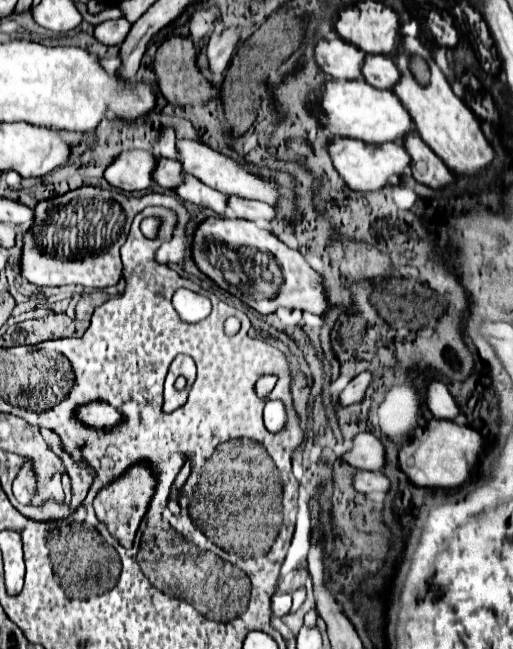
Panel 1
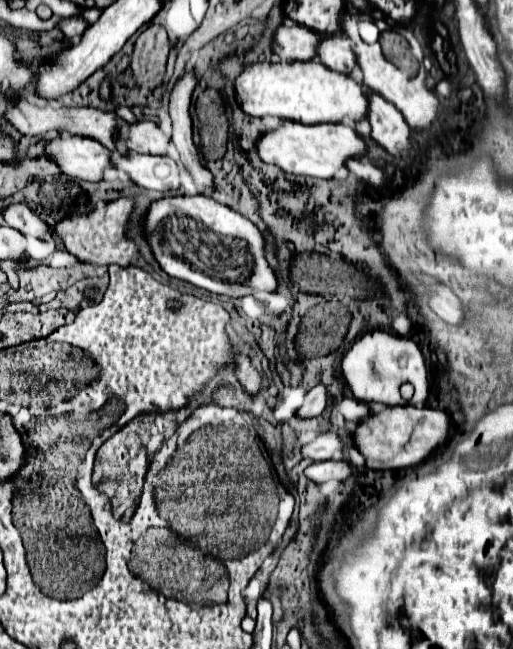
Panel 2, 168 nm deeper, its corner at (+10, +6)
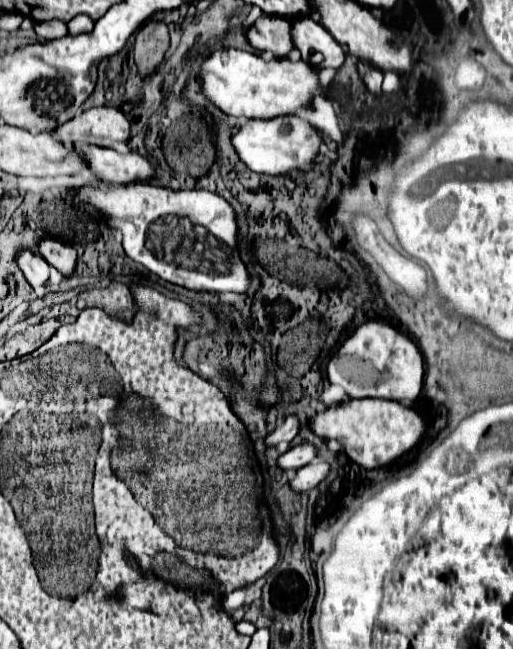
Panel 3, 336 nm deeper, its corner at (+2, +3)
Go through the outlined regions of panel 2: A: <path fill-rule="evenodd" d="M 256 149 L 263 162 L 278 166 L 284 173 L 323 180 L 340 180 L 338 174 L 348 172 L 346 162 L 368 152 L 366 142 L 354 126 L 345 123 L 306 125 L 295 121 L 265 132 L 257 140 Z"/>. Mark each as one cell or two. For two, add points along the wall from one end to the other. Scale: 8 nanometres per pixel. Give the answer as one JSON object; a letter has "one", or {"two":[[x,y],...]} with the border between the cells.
{"A":"one"}

